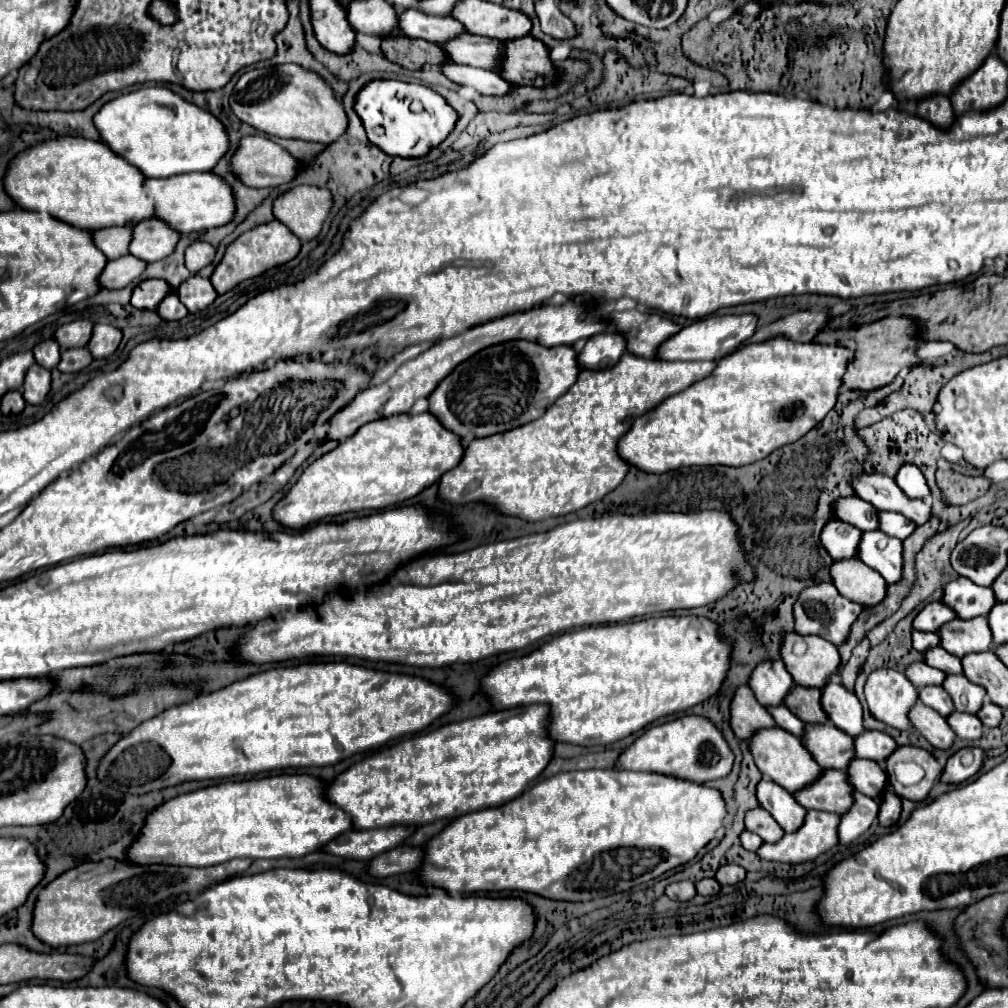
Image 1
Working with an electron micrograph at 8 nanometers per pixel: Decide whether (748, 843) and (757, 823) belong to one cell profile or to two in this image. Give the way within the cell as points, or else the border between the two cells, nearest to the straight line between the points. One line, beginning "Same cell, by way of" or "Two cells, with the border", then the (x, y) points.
Two cells, with the border (746, 830), (751, 831), (756, 835), (759, 835), (765, 842)

